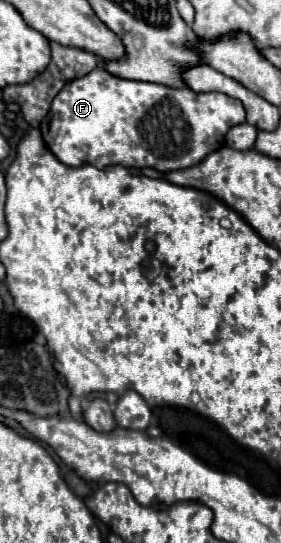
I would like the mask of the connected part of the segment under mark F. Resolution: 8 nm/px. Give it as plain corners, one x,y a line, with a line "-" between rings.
99,65
57,93
39,129
47,149
69,167
91,163
95,167
127,165
179,171
219,149
227,129
243,121
243,105
223,93
191,93
159,83
121,79

